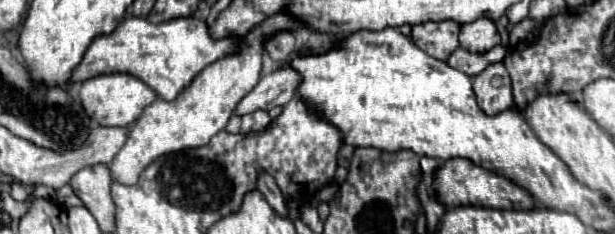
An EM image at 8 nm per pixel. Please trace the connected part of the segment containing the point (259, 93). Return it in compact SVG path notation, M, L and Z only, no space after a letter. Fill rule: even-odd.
M284 63L274 73L262 75L256 87L238 103L234 113L248 115L254 113L256 109L270 111L272 107L278 105L284 107L296 95L298 83L300 83L300 75L288 63Z

